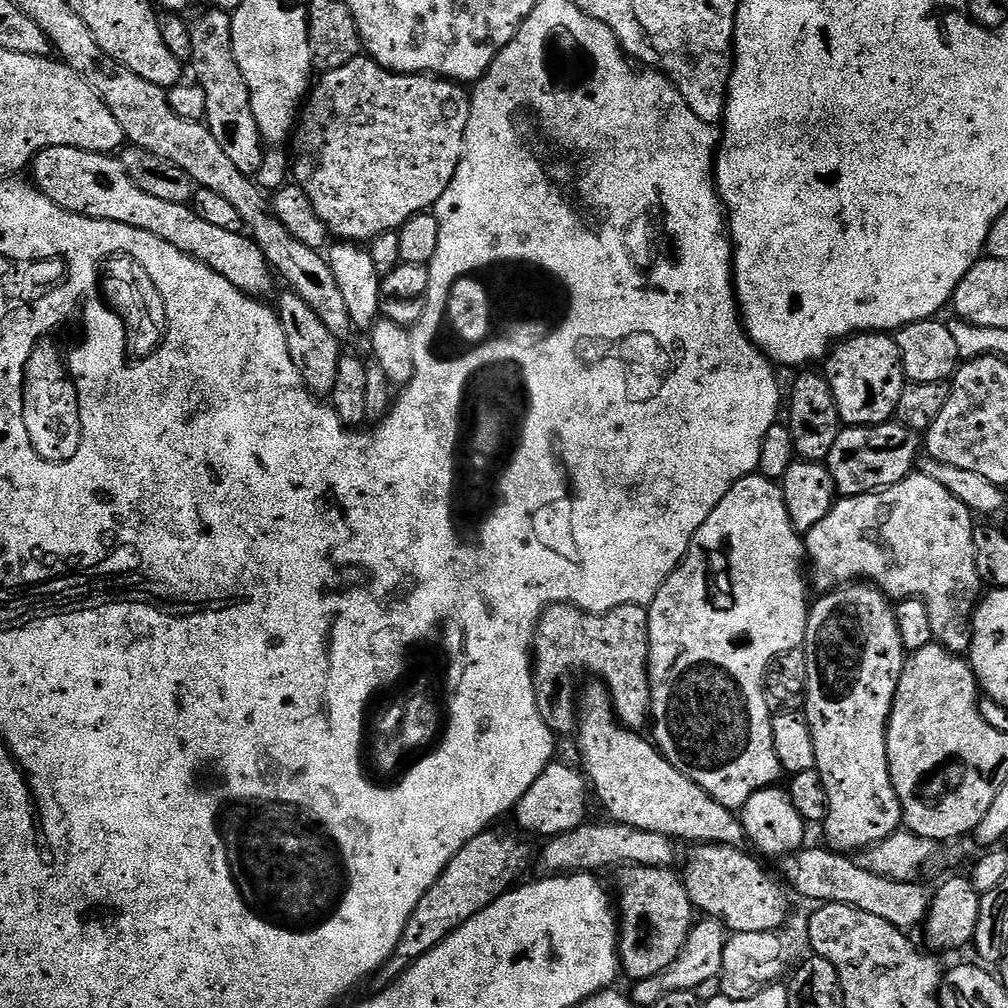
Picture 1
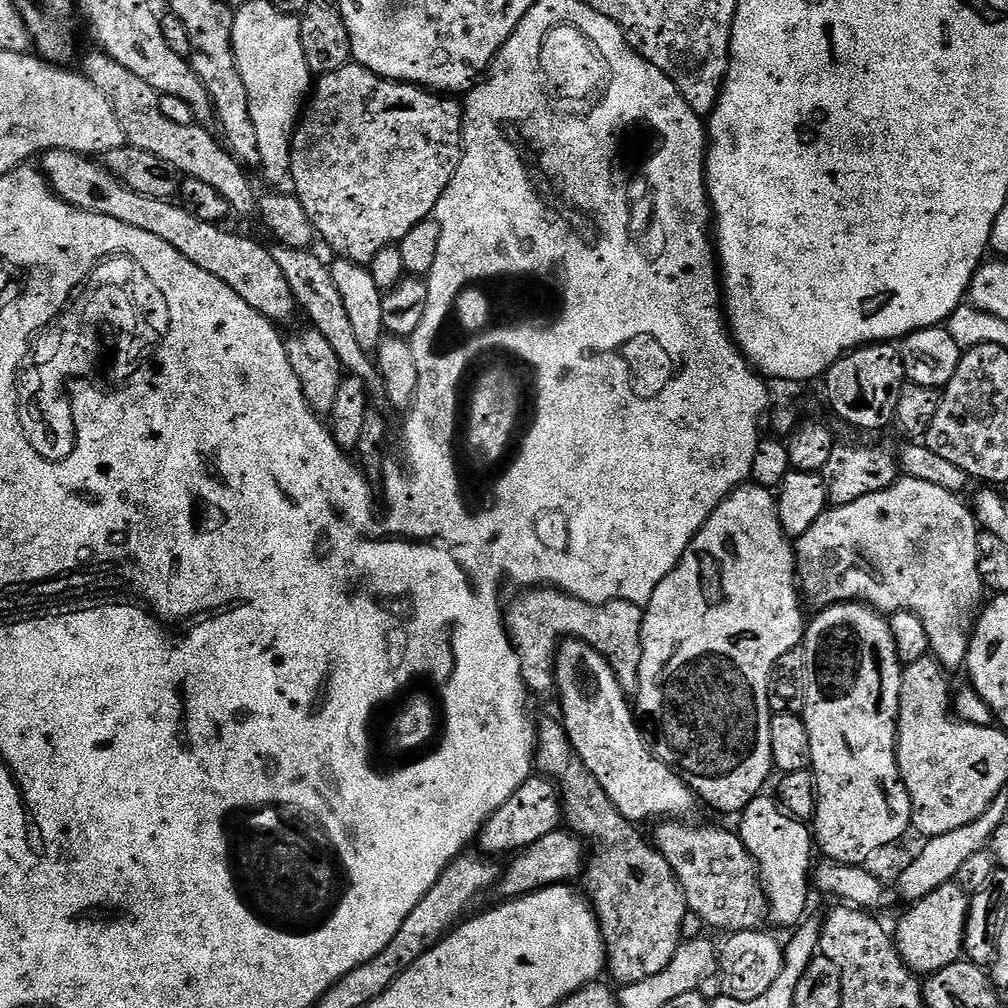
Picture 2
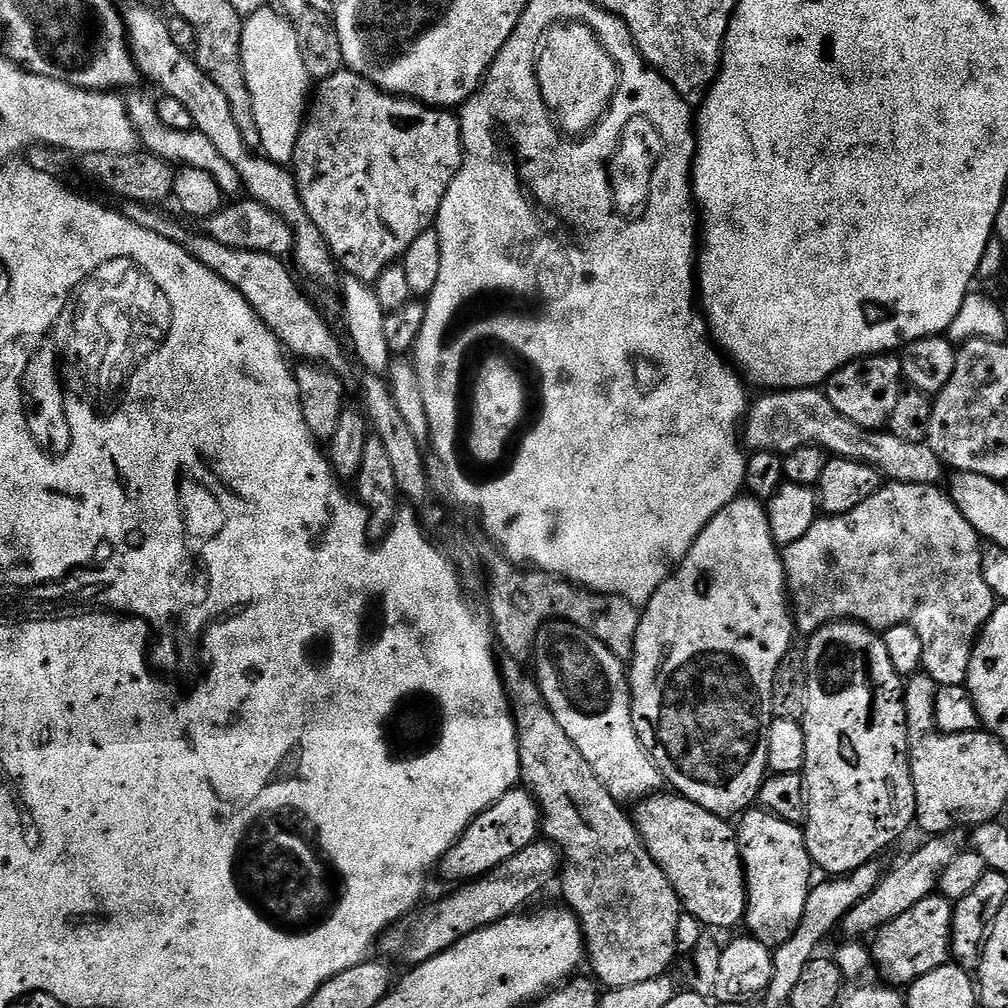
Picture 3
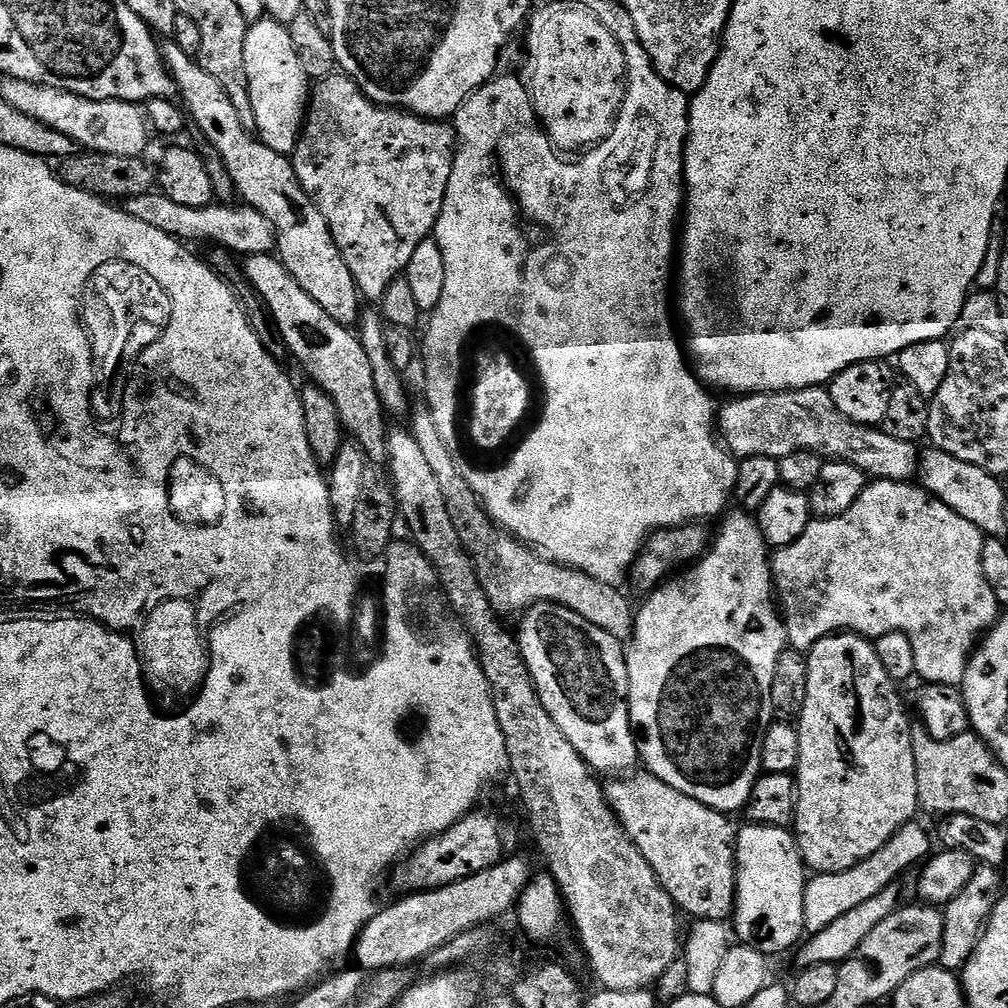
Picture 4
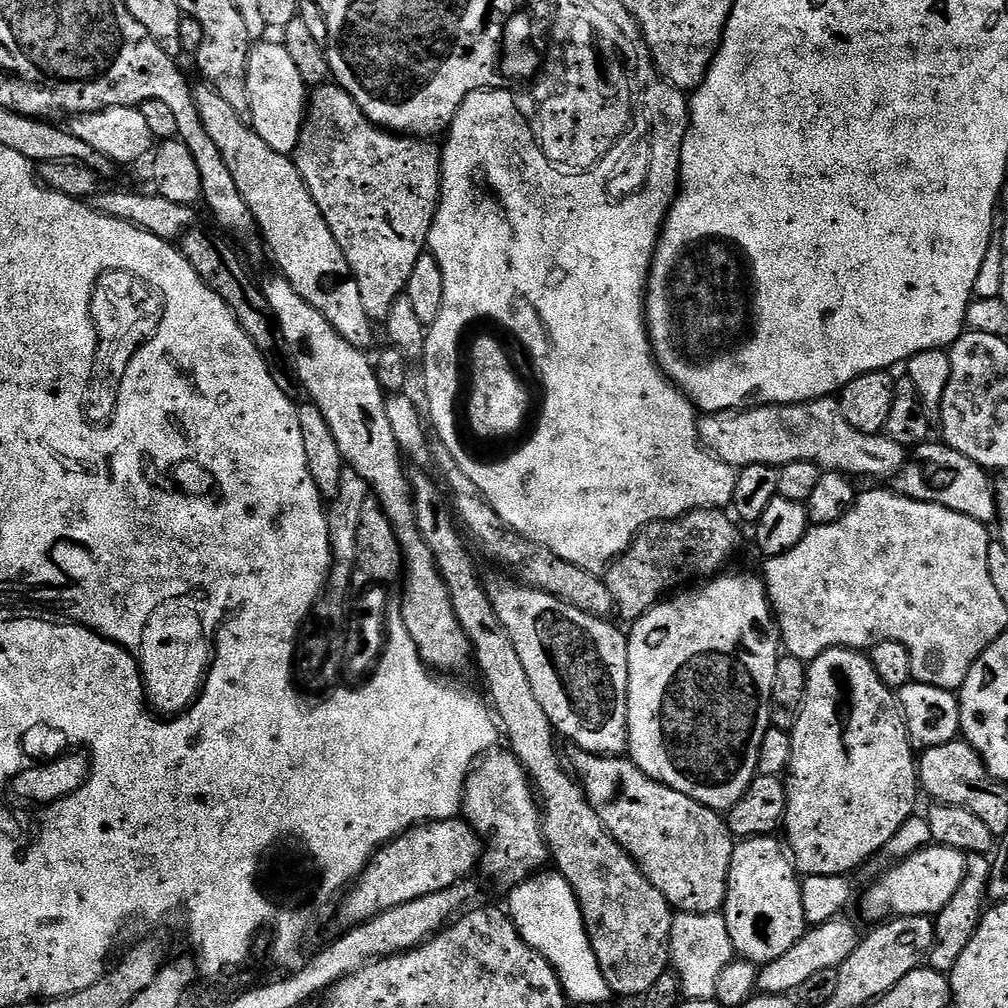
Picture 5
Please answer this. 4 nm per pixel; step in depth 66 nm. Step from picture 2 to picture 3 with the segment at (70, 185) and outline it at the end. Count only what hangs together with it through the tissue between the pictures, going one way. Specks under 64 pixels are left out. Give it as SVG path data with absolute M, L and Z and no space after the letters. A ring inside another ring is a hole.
M147 204L123 205L122 211L130 222L138 222L145 230L154 230L154 234L162 234L162 238L170 238L170 242L183 244L184 249L194 257L202 266L206 266L214 274L218 274L230 286L234 286L250 302L252 309L259 314L262 322L271 330L289 353L292 352L304 362L323 364L333 372L343 373L348 360L344 357L344 348L340 345L338 337L332 333L330 325L324 321L324 316L304 297L302 289L296 285L292 277L293 269L287 268L285 261L278 256L271 256L269 252L251 252L238 248L227 248L222 242L216 242L207 234L195 236L184 224L171 220L164 212L156 212L155 207ZM292 271L292 272L291 272ZM292 351L292 352L291 352Z

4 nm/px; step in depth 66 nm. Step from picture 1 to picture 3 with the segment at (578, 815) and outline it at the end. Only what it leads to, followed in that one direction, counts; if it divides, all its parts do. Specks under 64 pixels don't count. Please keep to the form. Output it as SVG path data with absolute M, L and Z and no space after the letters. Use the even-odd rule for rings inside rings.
M523 786L511 788L502 794L502 798L498 798L496 804L492 804L482 814L478 814L474 822L470 822L468 829L460 835L460 841L445 853L438 865L438 872L455 882L475 880L506 862L506 858L514 858L518 850L526 850L526 846L533 844L541 832L542 817L538 801Z

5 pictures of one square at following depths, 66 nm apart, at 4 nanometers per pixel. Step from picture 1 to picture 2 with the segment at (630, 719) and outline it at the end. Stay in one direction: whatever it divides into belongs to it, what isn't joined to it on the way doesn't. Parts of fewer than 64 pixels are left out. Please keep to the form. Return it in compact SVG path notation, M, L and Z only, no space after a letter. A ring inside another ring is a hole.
M537 586L521 591L521 596L506 608L506 627L512 645L516 648L520 663L520 677L524 679L524 687L533 697L541 696L548 700L557 695L556 690L556 650L565 638L585 640L591 648L598 650L610 662L618 682L624 691L632 694L640 686L640 663L642 662L642 622L644 608L634 602L611 600L605 604L591 604L582 598L574 598L551 586Z

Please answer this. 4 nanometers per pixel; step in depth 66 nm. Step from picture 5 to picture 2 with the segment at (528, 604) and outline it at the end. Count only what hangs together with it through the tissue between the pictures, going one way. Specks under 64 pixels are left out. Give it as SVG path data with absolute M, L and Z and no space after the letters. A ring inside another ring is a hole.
M565 639L556 650L556 690L558 693L558 701L560 700L561 714L559 713L559 715L562 717L564 728L568 731L568 741L574 746L574 750L582 758L586 770L590 770L590 774L594 774L594 778L598 778L598 786L602 786L602 790L606 790L606 798L610 798L610 802L614 802L618 814L622 814L625 818L633 822L641 822L640 820L652 820L651 822L656 822L661 818L688 818L688 815L695 810L696 804L698 805L697 797L694 795L692 789L684 783L683 778L680 777L677 772L673 772L672 769L666 767L664 763L658 759L656 753L652 751L649 741L646 739L645 733L642 731L641 725L634 715L634 708L630 703L629 693L625 692L623 686L618 682L614 670L605 656L598 654L598 650L591 648L585 640Z

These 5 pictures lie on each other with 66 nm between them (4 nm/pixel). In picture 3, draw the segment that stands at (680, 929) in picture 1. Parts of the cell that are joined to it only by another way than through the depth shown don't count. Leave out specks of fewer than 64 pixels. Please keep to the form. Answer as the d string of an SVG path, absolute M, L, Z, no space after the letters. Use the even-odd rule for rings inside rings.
M508 662L502 668L502 683L516 722L520 778L523 787L540 804L543 835L560 850L562 871L558 876L558 885L564 891L563 903L572 909L580 929L584 931L586 960L589 965L592 963L591 975L608 990L657 980L671 969L668 967L676 956L676 935L680 932L682 917L680 900L662 866L658 866L646 850L633 817L629 813L627 816L620 809L623 808L621 801L615 800L610 790L598 782L598 774L590 770L590 762L582 758L582 753L574 742L570 742L566 730L558 726L558 718L554 718L550 706L546 706L540 685L529 673L528 676L524 673L524 668L525 665L520 662Z

